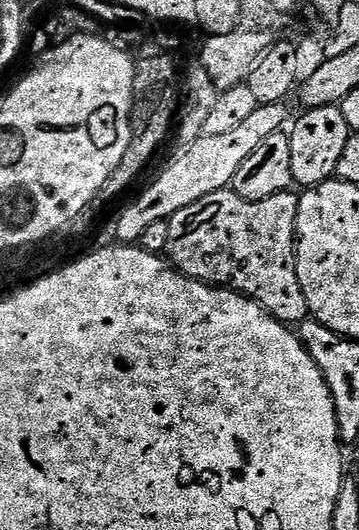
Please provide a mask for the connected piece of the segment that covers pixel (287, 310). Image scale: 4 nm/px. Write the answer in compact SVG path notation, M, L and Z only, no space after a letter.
M225 189L210 193L210 197L202 197L202 201L194 201L194 205L186 205L186 209L174 213L168 220L170 241L167 258L177 271L190 279L197 279L199 283L230 285L231 290L262 304L280 323L303 323L309 318L310 312L296 268L296 218L300 195L292 194L291 190L286 190L262 201L250 201L234 190Z

